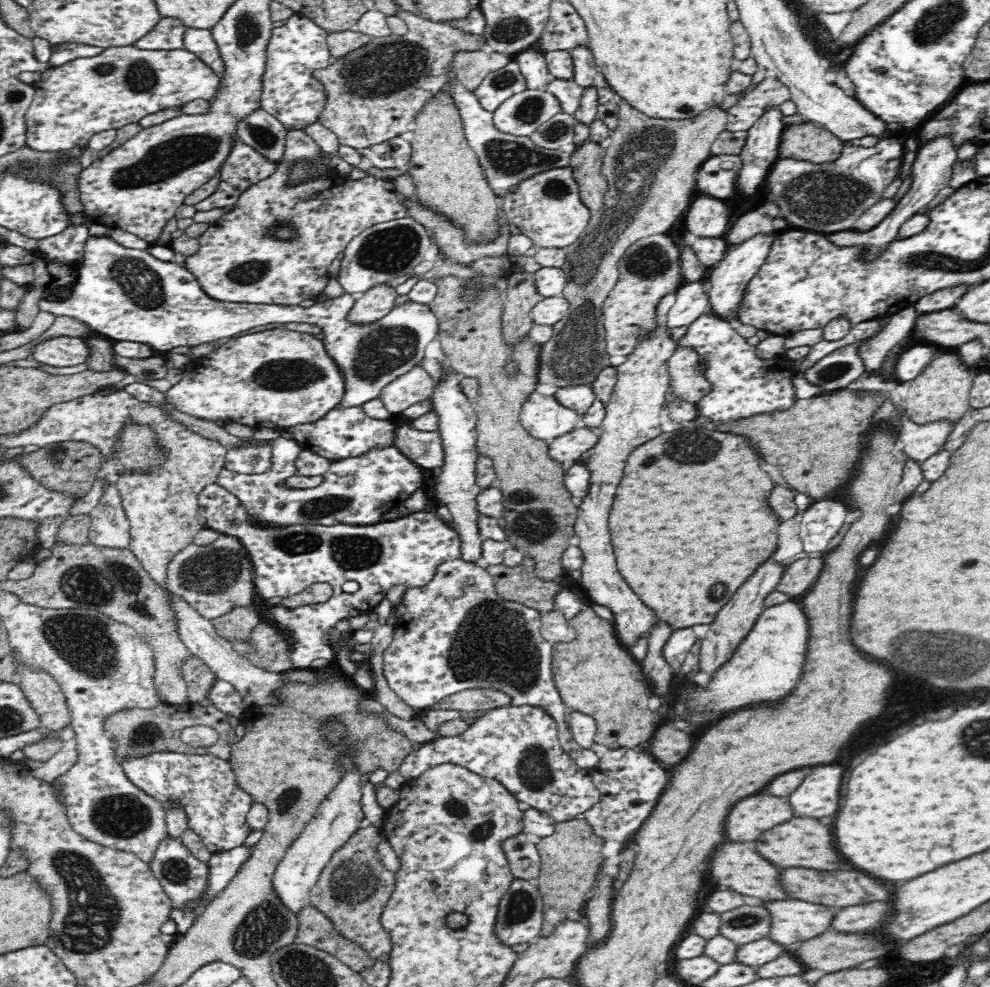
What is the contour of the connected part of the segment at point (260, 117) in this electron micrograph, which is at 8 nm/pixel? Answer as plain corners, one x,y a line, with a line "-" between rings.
262,108
242,118
236,124
237,136
242,142
257,149
270,162
281,162
284,158
286,127

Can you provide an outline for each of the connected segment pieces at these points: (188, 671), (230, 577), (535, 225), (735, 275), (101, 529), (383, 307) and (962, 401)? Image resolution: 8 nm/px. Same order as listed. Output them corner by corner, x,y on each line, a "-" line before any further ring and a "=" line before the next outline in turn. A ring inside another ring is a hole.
193,655
182,664
180,672
182,679
186,682
189,702
211,707
213,704
208,697
208,692
210,692
212,684
218,679
211,668
203,660
=
220,535
207,545
190,544
173,556
167,566
165,589
183,598
208,620
225,616
234,608
253,607
255,584
249,552
240,539
=
568,167
562,168
553,168
549,171
544,171
530,178
522,180
520,184
518,184
517,189
515,191
509,192
508,195
501,196
499,199
499,205
501,209
501,216
506,219
507,225
509,226
509,231
515,234
524,234
524,236
528,236
533,241
533,246
536,248
567,248
573,242
576,242
580,236
583,235
585,229
588,227
588,223
591,217
591,210
582,202
581,196
579,195
579,186
577,182
574,180
573,170
=
776,231
768,234
756,234
755,237
731,246
724,258
710,272
708,279
712,286
709,292
710,313
714,313
726,321
737,320
737,312
744,294
743,290
746,288
747,282
752,280
754,274
764,264
764,260
770,252
770,246
777,235
=
107,484
96,506
89,512
89,542
104,548
128,548
129,520
115,484
=
376,284
370,290
358,294
354,306
348,311
348,319
352,324
372,324
386,316
396,302
395,288
385,284
=
943,350
923,369
909,383
904,414
916,424
949,420
955,425
971,409
969,395
973,382
968,366
964,365
955,351

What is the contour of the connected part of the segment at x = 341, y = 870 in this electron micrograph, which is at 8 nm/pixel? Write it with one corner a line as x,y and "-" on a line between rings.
365,823
332,855
317,884
310,890
310,904
332,921
334,930
362,946
375,960
391,953
392,941
382,926
381,914
396,884
396,874
380,863
378,857
377,849
382,840
381,830

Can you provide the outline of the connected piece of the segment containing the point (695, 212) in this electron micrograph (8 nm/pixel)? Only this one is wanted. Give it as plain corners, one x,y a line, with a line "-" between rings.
696,192
684,214
688,220
688,237
724,238
730,222
728,213
726,202
722,202
722,199

